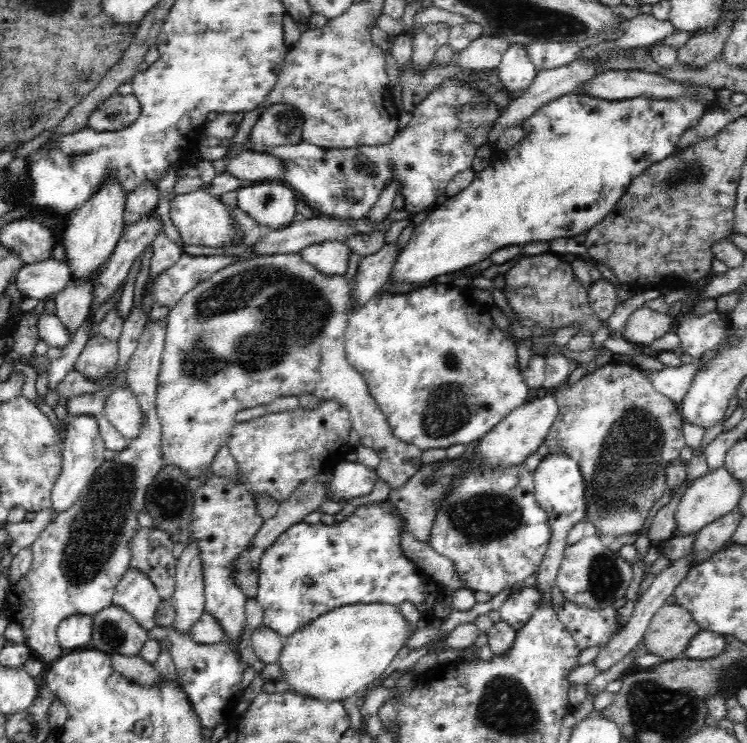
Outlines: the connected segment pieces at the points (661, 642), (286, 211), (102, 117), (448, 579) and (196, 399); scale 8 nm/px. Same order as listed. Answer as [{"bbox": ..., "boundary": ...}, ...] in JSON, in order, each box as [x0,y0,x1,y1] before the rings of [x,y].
[{"bbox":[642,604,699,661],"boundary":[[[666,604],[652,617],[642,636],[642,645],[646,653],[654,654],[663,661],[672,661],[683,656],[688,642],[699,630],[688,610],[677,604]]]},{"bbox":[236,180,300,231],"boundary":[[[264,180],[246,183],[236,193],[236,207],[258,226],[265,226],[270,231],[288,228],[300,219],[294,205],[298,195],[286,182]]]},{"bbox":[87,93,140,131],"boundary":[[[112,93],[94,110],[90,110],[87,128],[96,131],[118,131],[130,126],[140,114],[140,103],[134,96]]]},{"bbox":[400,532,462,590],"boundary":[[[402,532],[400,547],[403,556],[419,566],[429,577],[454,590],[462,589],[462,581],[454,575],[454,567],[448,558],[438,554],[430,544],[424,544],[414,538],[409,532]]]},{"bbox":[156,254,422,490],"boundary":[[[273,254],[260,255],[253,259],[240,260],[233,265],[224,267],[222,270],[215,272],[212,278],[200,282],[198,286],[191,288],[176,304],[169,310],[167,320],[167,330],[165,333],[165,348],[163,349],[161,370],[158,375],[158,394],[156,400],[157,416],[161,422],[161,445],[163,450],[164,465],[172,465],[180,468],[182,472],[190,478],[198,478],[211,468],[213,459],[220,452],[220,448],[227,446],[228,437],[232,427],[237,422],[236,415],[241,410],[254,408],[256,406],[266,406],[278,398],[286,396],[300,396],[308,394],[316,396],[323,401],[324,399],[335,400],[348,411],[348,417],[354,429],[358,431],[358,446],[353,446],[356,450],[358,447],[370,447],[376,450],[380,456],[381,462],[378,466],[377,478],[382,480],[391,490],[399,489],[408,482],[412,475],[416,474],[422,466],[422,451],[412,445],[405,443],[394,437],[394,433],[388,427],[386,417],[378,409],[377,403],[372,399],[368,392],[367,383],[364,377],[360,375],[350,363],[348,363],[345,354],[345,335],[348,327],[348,296],[350,293],[350,282],[344,275],[324,275],[314,269],[302,257],[301,254]]]}]

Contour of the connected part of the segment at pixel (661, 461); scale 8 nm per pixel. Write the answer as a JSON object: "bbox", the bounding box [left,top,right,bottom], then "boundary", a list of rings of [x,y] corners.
{"bbox":[545,362,684,537],"boundary":[[[612,362],[593,374],[584,375],[571,388],[564,385],[554,393],[560,407],[548,430],[545,444],[549,453],[563,453],[579,464],[584,478],[584,519],[598,531],[598,537],[640,534],[652,507],[666,491],[668,466],[679,459],[684,448],[683,420],[678,404],[659,394],[640,368]]]}

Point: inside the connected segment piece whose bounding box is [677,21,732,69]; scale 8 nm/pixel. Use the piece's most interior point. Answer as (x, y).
(701, 49)

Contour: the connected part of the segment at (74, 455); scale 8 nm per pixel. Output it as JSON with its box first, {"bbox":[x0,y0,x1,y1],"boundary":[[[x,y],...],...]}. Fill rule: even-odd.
{"bbox":[48,415,107,517],"boundary":[[[86,415],[70,416],[66,427],[67,434],[63,442],[64,452],[61,474],[54,482],[50,492],[51,506],[48,509],[52,509],[54,517],[74,504],[92,475],[105,462],[105,450],[107,449],[100,433],[98,433],[95,417]]]}

